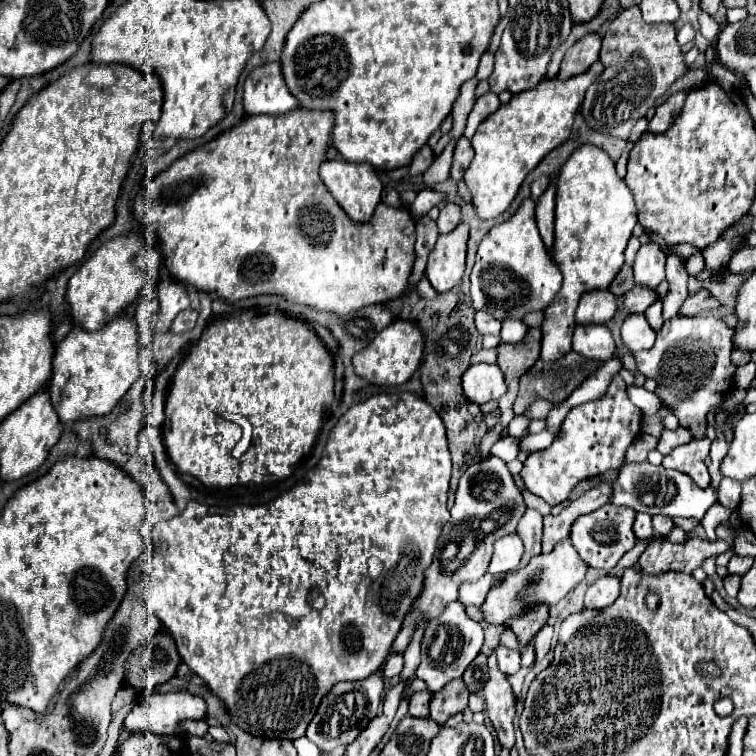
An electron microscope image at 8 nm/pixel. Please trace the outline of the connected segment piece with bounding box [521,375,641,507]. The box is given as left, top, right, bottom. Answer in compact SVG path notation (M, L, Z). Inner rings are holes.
M615 375L603 397L573 407L567 413L551 447L535 451L527 457L521 477L531 493L543 497L553 507L569 499L579 481L623 465L627 447L641 435L641 409L631 403L625 387L625 381Z

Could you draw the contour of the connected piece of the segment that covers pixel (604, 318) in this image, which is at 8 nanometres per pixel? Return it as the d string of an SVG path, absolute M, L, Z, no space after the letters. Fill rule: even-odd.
M595 289L581 297L577 323L607 323L617 311L617 297L609 289Z

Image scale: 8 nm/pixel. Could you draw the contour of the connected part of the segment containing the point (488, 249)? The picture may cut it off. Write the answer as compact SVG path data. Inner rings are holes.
M525 199L521 203L521 207L507 221L503 221L501 225L495 225L481 239L479 249L477 249L477 257L475 257L475 267L471 271L471 299L473 299L473 307L477 311L487 311L493 317L497 317L499 321L521 319L523 315L527 315L531 311L545 309L545 305L561 289L561 281L563 281L561 271L553 263L547 247L543 245L539 229L535 225L535 201L533 199Z

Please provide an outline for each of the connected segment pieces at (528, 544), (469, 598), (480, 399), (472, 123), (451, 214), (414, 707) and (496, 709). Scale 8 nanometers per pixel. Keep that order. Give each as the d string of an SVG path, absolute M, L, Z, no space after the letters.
M527 508L517 527L517 533L525 545L525 553L521 563L513 571L525 567L533 555L541 553L541 526L543 526L543 516L535 509Z
M485 573L479 581L475 583L463 583L463 589L461 589L461 595L465 593L465 605L471 605L471 603L483 603L489 589L491 589L491 583L493 583L493 575Z
M477 363L463 373L463 393L469 401L477 405L483 405L493 399L501 399L505 391L507 385L497 365Z
M487 91L485 95L477 97L477 101L475 101L475 105L473 105L473 109L471 109L469 117L467 117L463 137L471 139L471 137L475 135L475 131L477 131L479 123L481 123L483 119L487 119L493 111L497 111L499 105L501 105L501 103L499 103L499 97L497 97L497 93L493 93L493 91Z
M447 203L447 205L441 209L439 219L437 219L439 233L449 233L449 231L455 229L459 223L461 223L461 209L459 209L459 205Z
M427 691L413 693L409 699L409 715L429 717L429 703L431 703L431 693L427 693Z
M495 653L487 659L489 677L483 693L485 693L485 713L489 715L497 739L503 747L511 749L515 745L515 731L513 731L513 715L515 715L515 695L507 677L497 669Z

